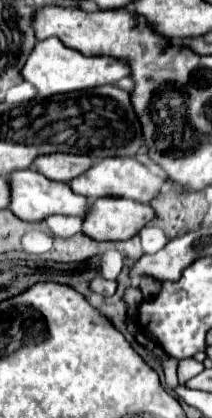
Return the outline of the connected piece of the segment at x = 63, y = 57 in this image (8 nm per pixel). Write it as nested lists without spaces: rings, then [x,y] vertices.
[[[50,37],[44,41],[38,41],[32,55],[28,55],[28,61],[24,69],[20,71],[26,81],[30,81],[40,97],[50,97],[56,93],[70,93],[70,91],[80,91],[80,89],[92,89],[108,83],[116,83],[122,77],[130,75],[130,67],[126,61],[116,59],[116,57],[86,57],[78,53],[76,49],[66,47],[60,39]]]

